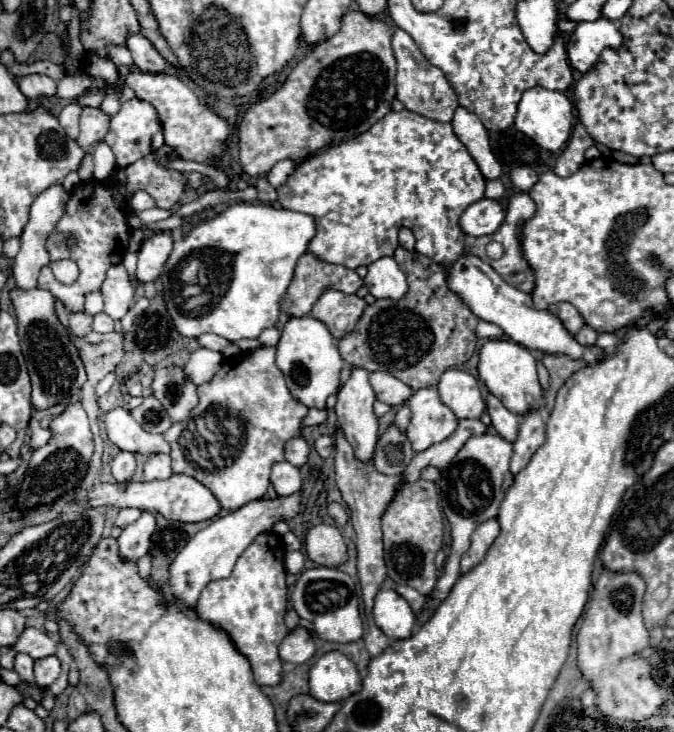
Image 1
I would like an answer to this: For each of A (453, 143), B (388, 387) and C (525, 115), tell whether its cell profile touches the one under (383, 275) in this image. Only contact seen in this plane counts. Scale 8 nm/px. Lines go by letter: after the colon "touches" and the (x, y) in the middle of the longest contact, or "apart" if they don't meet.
A: touches (380, 257)
B: apart
C: apart

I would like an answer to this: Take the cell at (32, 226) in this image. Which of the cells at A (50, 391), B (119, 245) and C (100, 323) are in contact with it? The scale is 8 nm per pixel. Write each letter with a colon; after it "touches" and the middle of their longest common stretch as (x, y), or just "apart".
A: touches (25, 290)
B: touches (54, 228)
C: apart

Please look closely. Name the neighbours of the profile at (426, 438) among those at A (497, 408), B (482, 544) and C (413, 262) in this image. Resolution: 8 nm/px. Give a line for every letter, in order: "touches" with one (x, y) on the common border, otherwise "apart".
A: apart
B: apart
C: touches (425, 387)

